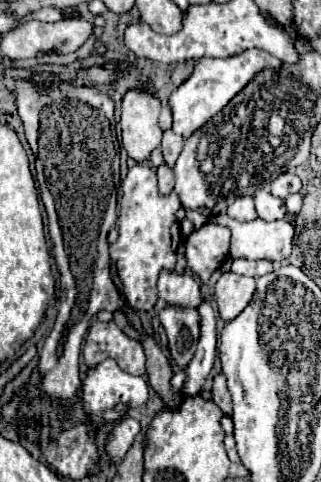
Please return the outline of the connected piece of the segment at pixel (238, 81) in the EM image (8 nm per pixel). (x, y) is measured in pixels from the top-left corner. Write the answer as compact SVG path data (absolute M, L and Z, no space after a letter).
M246 50L238 56L232 58L202 58L192 76L178 86L172 94L170 94L170 110L172 110L172 130L176 134L180 134L184 140L190 138L200 126L204 126L204 122L208 122L214 114L218 114L230 100L232 96L236 96L252 78L256 72L264 70L264 68L280 68L280 60L264 50Z

